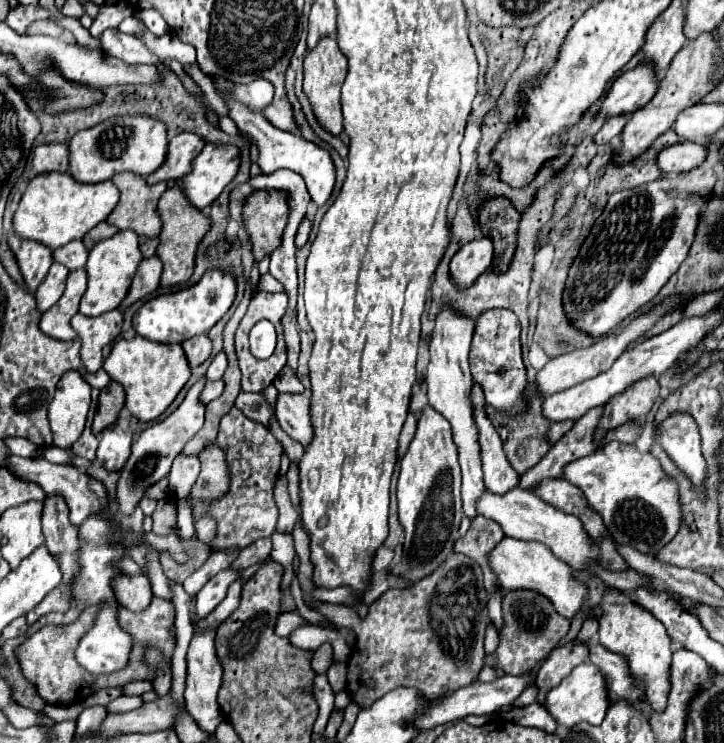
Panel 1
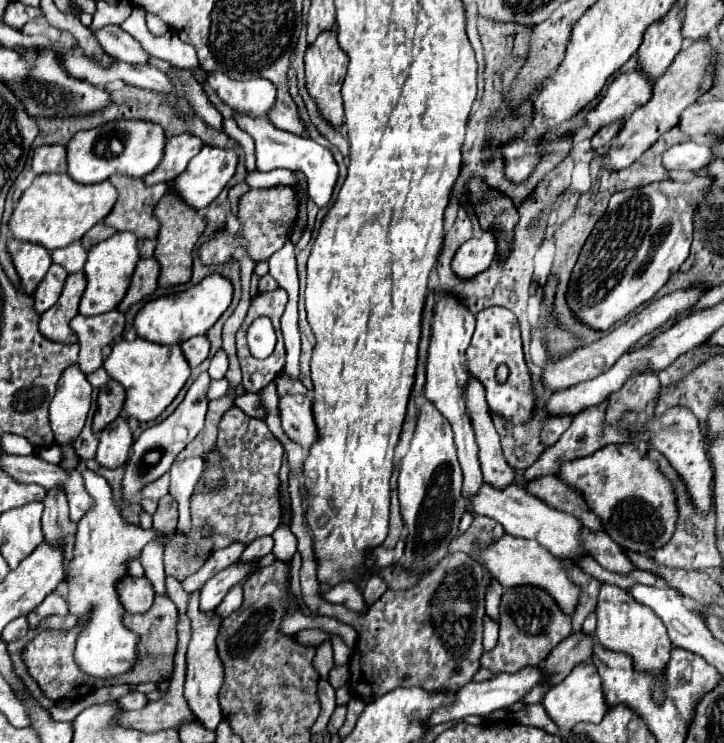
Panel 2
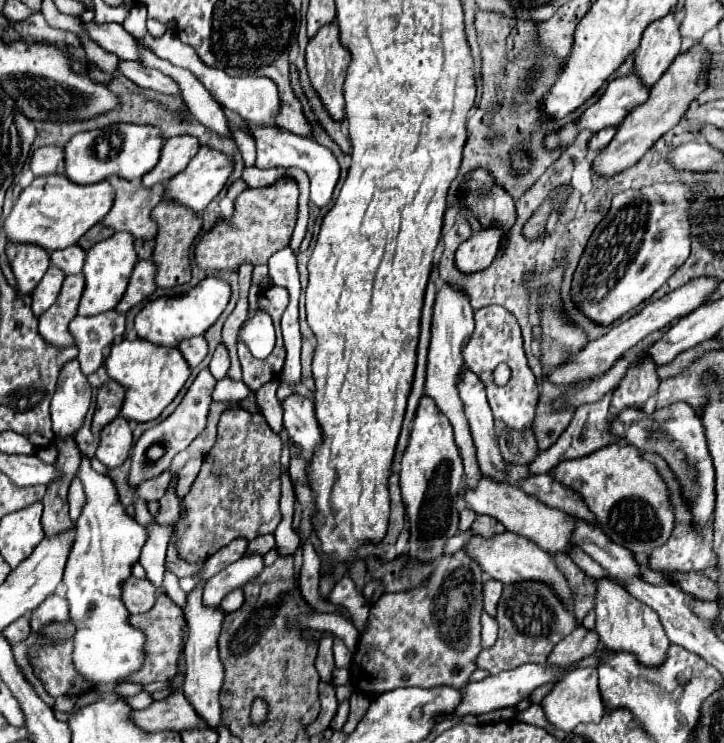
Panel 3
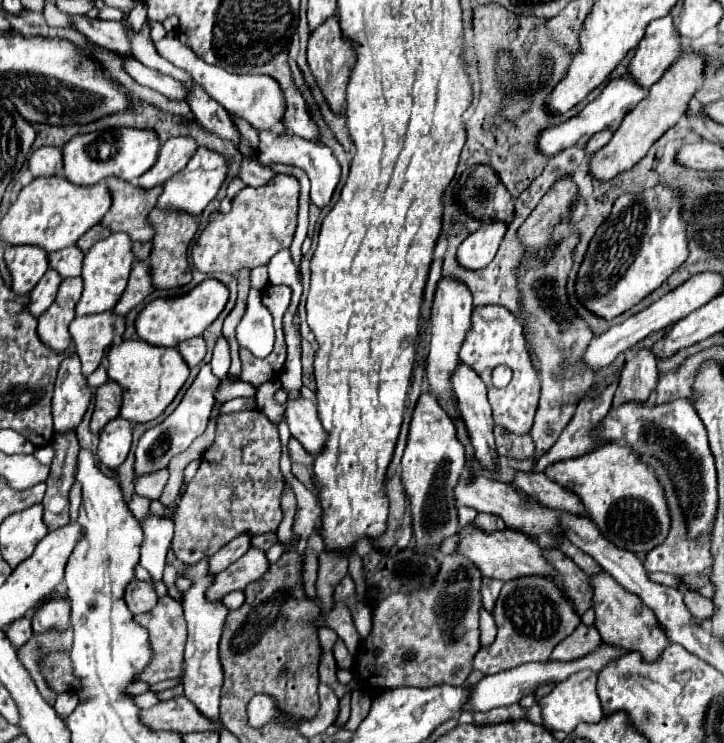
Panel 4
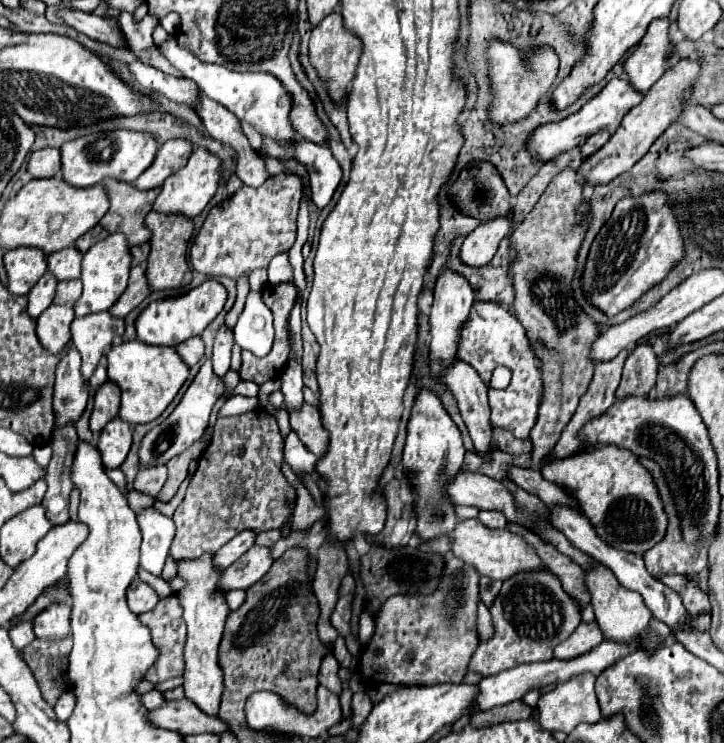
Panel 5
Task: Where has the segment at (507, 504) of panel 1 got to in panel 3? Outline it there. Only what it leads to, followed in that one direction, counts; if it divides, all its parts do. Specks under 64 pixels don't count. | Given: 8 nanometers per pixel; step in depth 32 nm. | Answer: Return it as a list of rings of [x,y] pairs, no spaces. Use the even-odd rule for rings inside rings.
[[[482,476],[480,482],[476,484],[476,490],[466,492],[462,486],[460,498],[476,514],[494,516],[496,520],[500,520],[506,526],[506,530],[534,540],[540,548],[544,548],[548,552],[566,552],[566,548],[572,544],[572,530],[574,530],[572,518],[568,514],[564,514],[562,510],[548,508],[546,504],[538,502],[536,498],[524,494],[518,486],[512,486],[506,482],[492,482],[492,478]]]

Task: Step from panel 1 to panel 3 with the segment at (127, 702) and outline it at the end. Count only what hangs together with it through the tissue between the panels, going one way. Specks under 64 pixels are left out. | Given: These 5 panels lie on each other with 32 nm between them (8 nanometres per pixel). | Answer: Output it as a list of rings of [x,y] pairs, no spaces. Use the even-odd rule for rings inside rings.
[[[142,692],[142,694],[130,696],[130,698],[128,698],[128,702],[130,702],[136,710],[140,710],[140,708],[148,708],[148,706],[154,702],[154,698],[152,698],[152,694],[150,694],[150,692]]]

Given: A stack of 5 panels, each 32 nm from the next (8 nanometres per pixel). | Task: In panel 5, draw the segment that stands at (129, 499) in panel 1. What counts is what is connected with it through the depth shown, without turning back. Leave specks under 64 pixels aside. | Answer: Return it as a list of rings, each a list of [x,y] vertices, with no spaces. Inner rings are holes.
[[[206,358],[200,372],[196,374],[196,378],[192,380],[192,384],[188,386],[188,390],[184,392],[180,404],[174,408],[174,412],[156,428],[152,428],[140,446],[140,466],[156,466],[156,464],[166,464],[170,458],[174,458],[176,454],[184,452],[186,448],[190,448],[196,440],[202,438],[206,426],[208,426],[208,418],[212,414],[212,408],[216,406],[216,402],[222,398],[224,394],[224,382],[222,378],[214,372],[212,368],[212,360]]]

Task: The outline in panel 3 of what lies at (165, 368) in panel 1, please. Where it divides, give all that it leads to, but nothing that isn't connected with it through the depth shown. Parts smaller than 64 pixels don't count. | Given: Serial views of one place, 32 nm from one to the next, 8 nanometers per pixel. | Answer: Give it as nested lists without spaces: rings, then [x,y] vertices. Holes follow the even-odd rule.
[[[122,340],[114,344],[106,358],[106,370],[112,380],[124,386],[126,398],[122,404],[122,416],[136,422],[148,422],[162,414],[162,410],[176,398],[184,382],[190,376],[190,366],[178,348],[154,346],[146,340]]]

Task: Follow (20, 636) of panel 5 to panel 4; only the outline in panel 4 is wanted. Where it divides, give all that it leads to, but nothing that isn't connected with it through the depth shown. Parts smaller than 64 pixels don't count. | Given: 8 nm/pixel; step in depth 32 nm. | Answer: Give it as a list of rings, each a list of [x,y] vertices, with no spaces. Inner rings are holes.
[[[18,618],[16,622],[12,622],[8,628],[6,628],[6,636],[10,638],[10,642],[16,646],[16,648],[20,648],[20,646],[24,646],[32,636],[34,636],[34,632],[32,632],[32,626],[30,626],[30,618]]]

